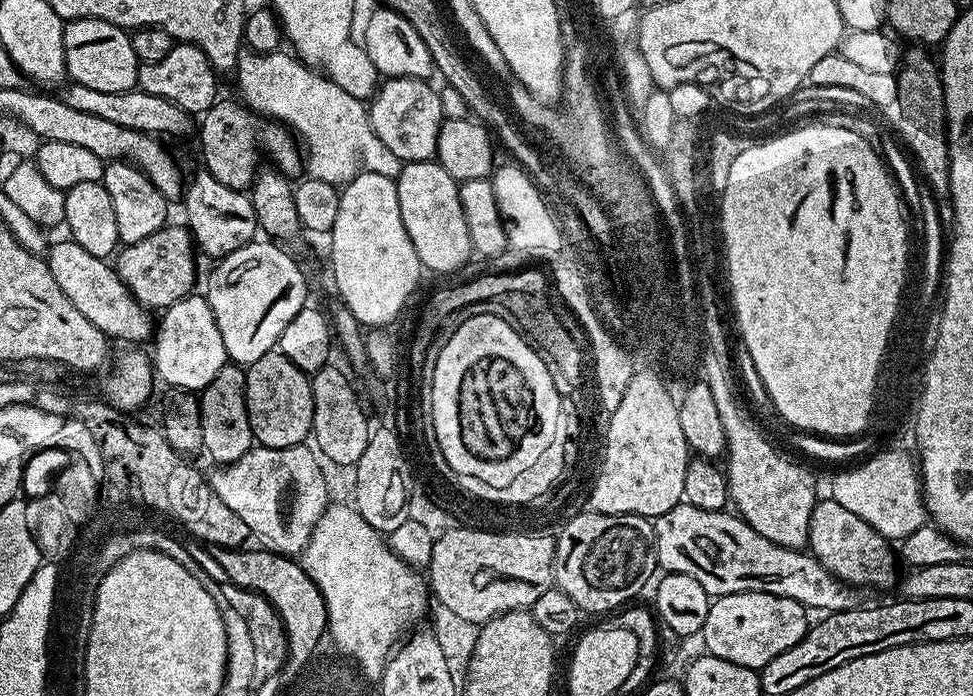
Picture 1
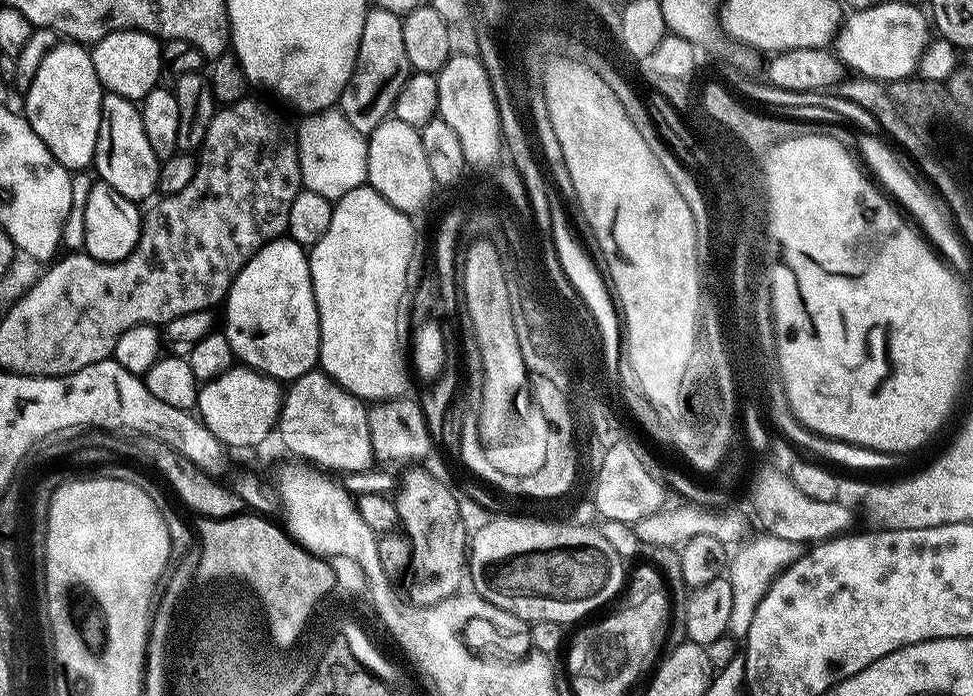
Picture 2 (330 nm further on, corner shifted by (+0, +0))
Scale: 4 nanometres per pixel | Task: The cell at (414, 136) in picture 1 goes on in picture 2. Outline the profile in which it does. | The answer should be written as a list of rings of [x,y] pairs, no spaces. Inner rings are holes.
[[[375,6],[369,7],[366,22],[362,22],[356,65],[338,105],[338,111],[361,134],[371,134],[381,122],[393,115],[398,94],[409,78],[406,45],[402,39],[403,25],[401,13]]]

